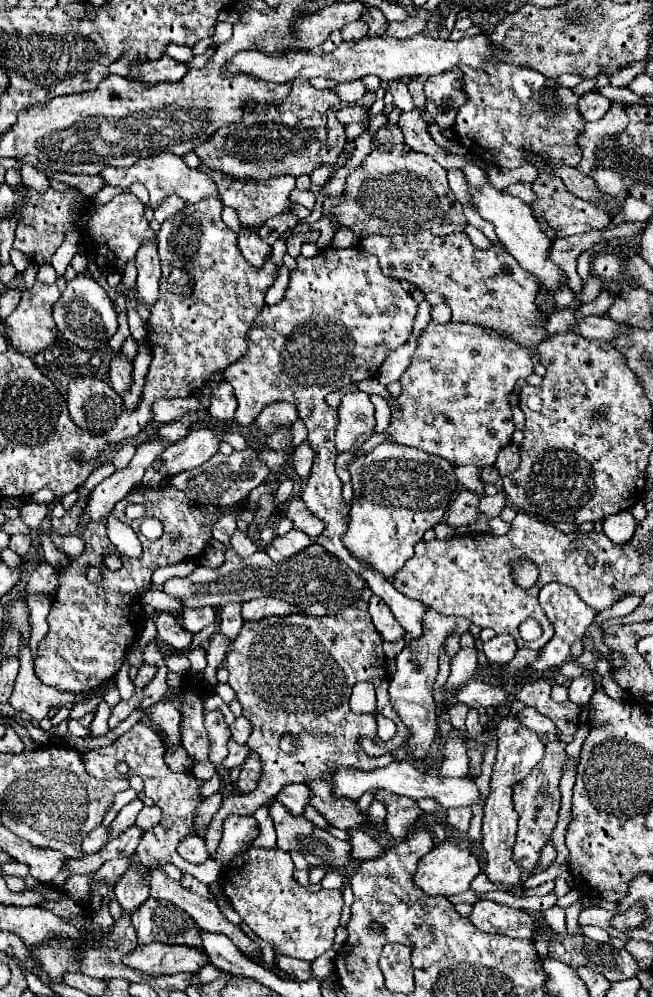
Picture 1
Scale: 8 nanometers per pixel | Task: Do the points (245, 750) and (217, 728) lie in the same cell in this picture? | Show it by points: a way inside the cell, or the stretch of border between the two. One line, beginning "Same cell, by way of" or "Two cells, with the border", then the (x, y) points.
Two cells, with the border (222, 767), (224, 760), (226, 759), (226, 756), (228, 756), (229, 750), (227, 745), (231, 739)

